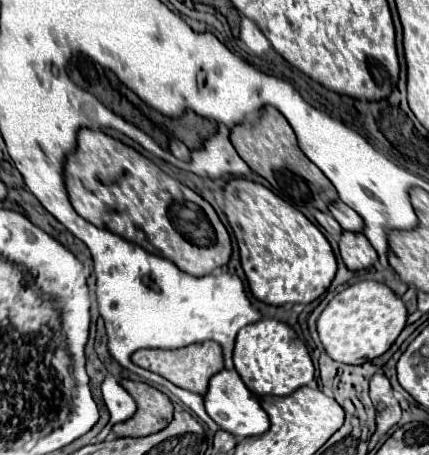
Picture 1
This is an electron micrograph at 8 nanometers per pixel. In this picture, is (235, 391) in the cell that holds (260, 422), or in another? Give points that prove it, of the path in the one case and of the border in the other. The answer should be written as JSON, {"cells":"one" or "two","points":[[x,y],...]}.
{"cells":"one","points":[[246,405]]}

